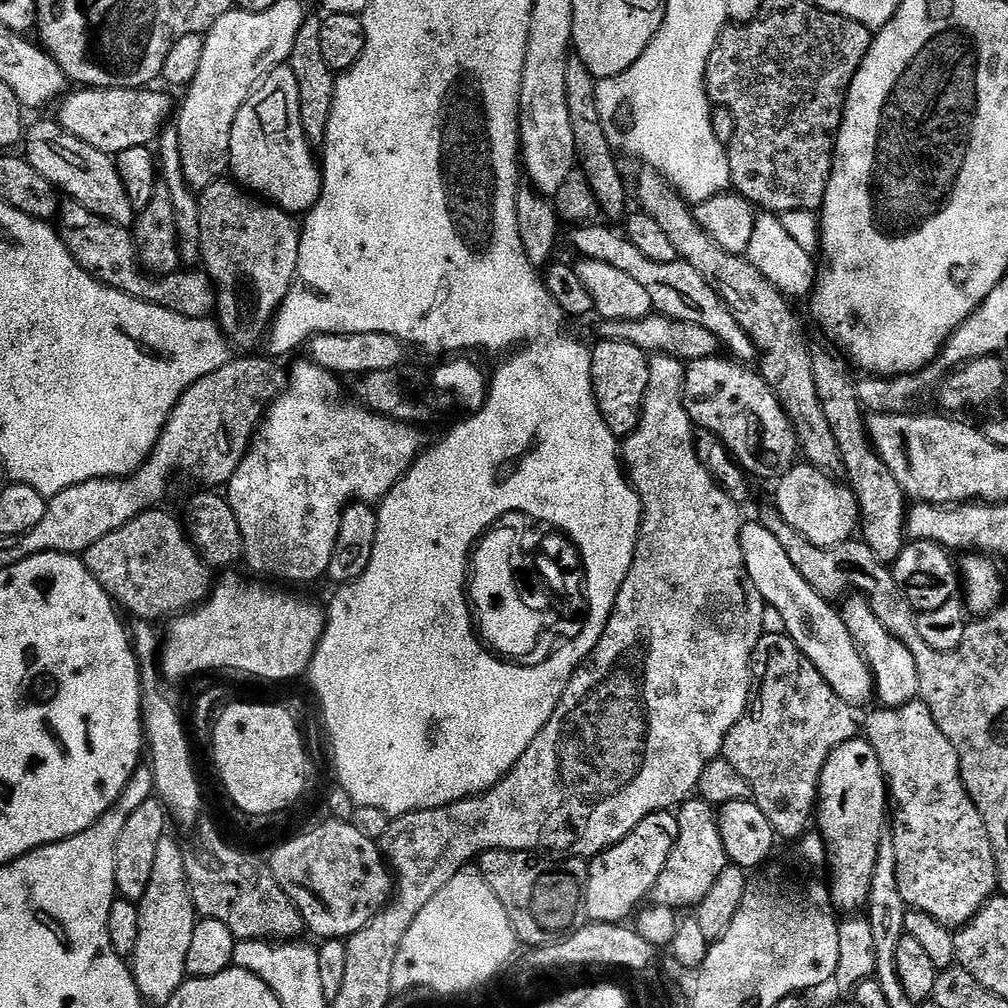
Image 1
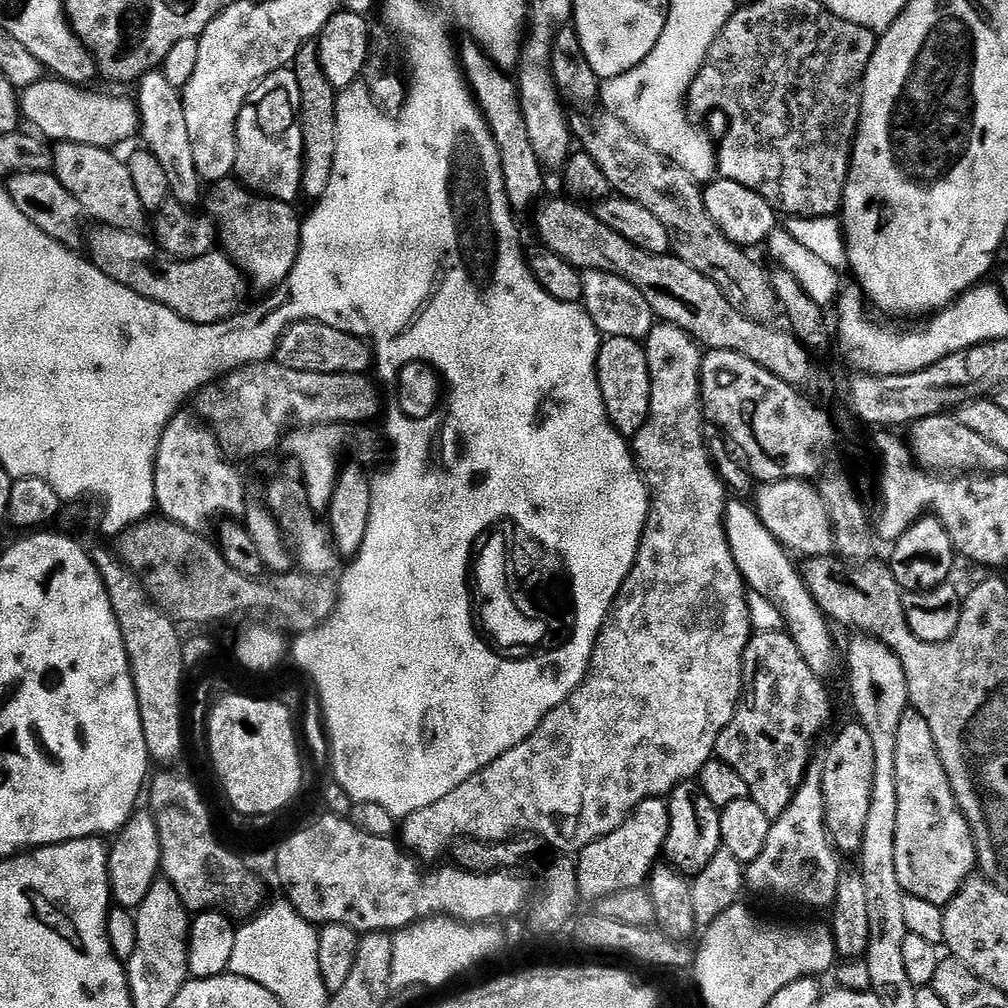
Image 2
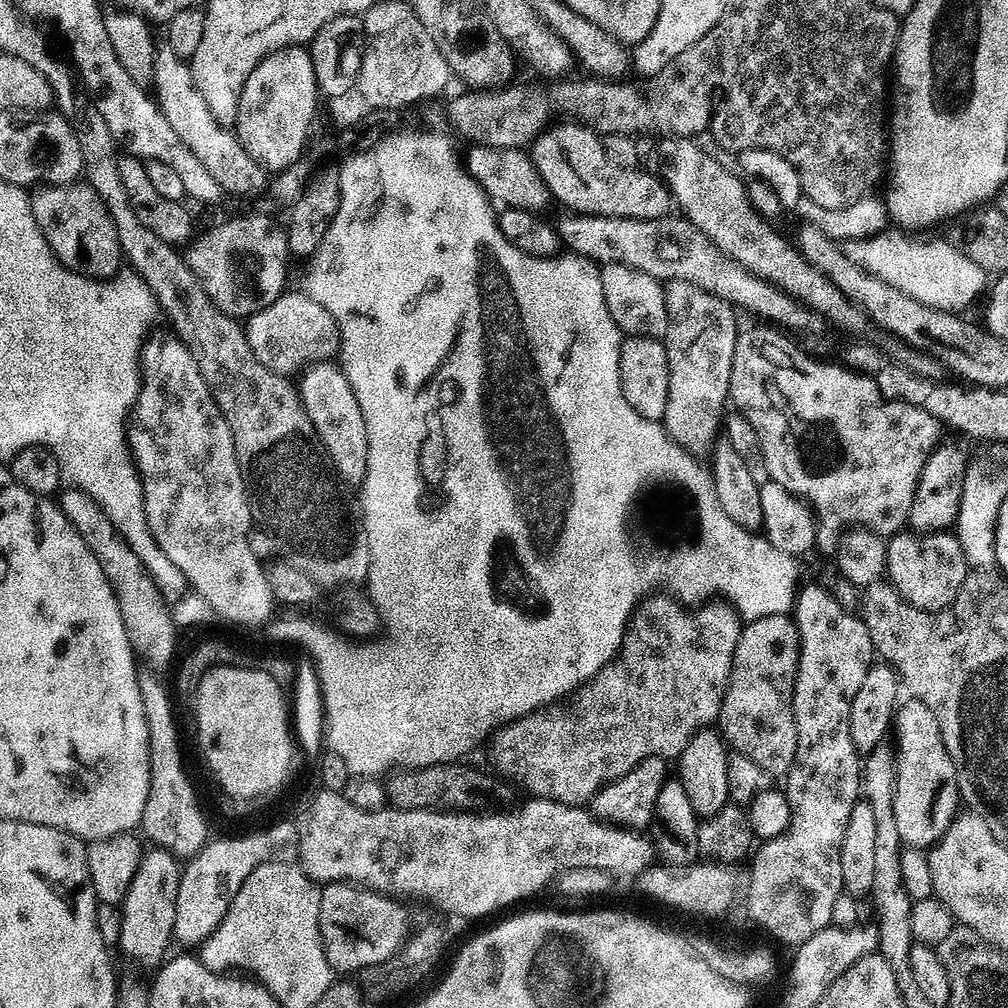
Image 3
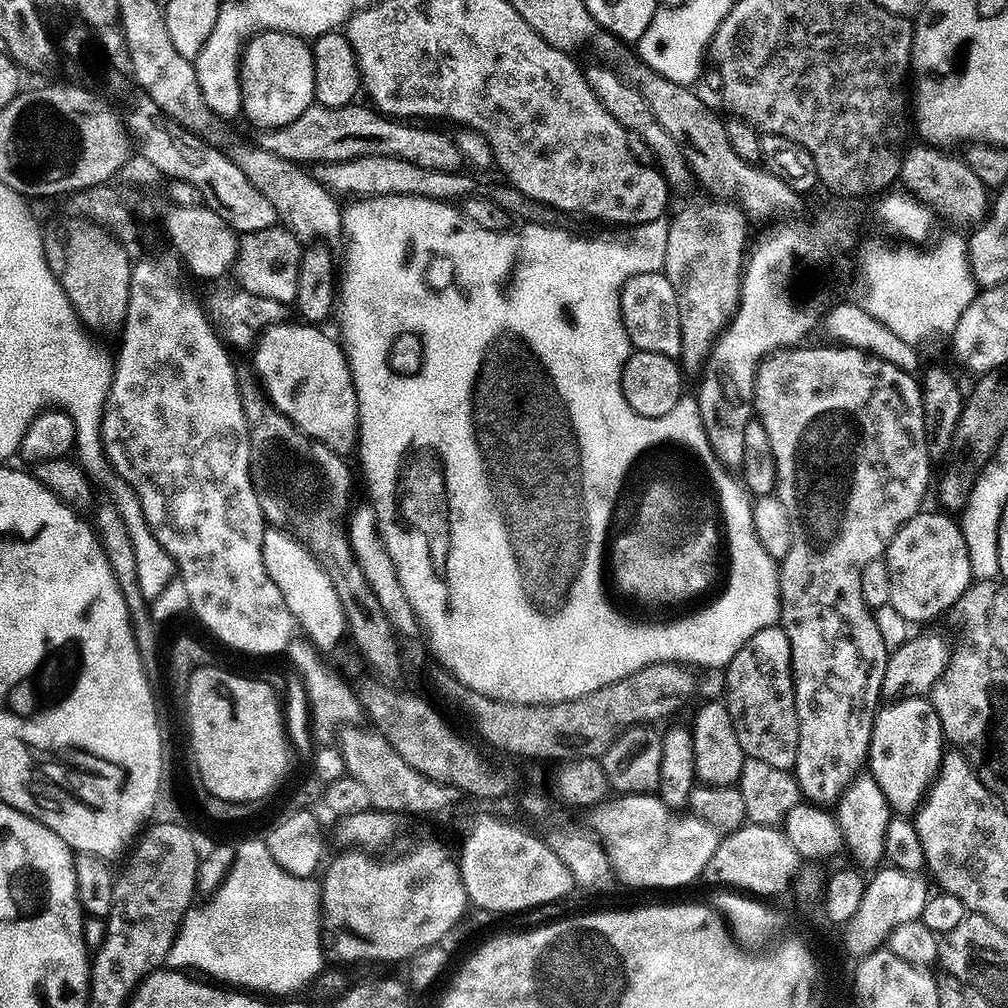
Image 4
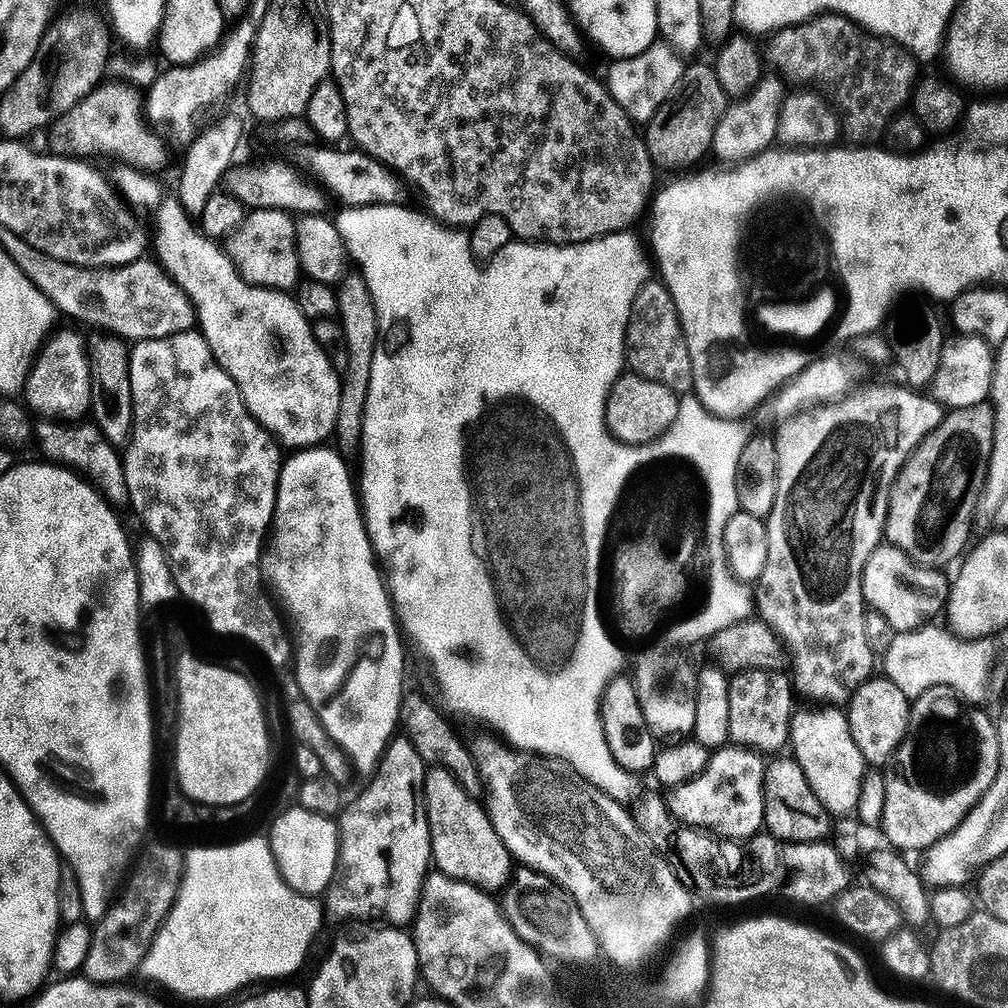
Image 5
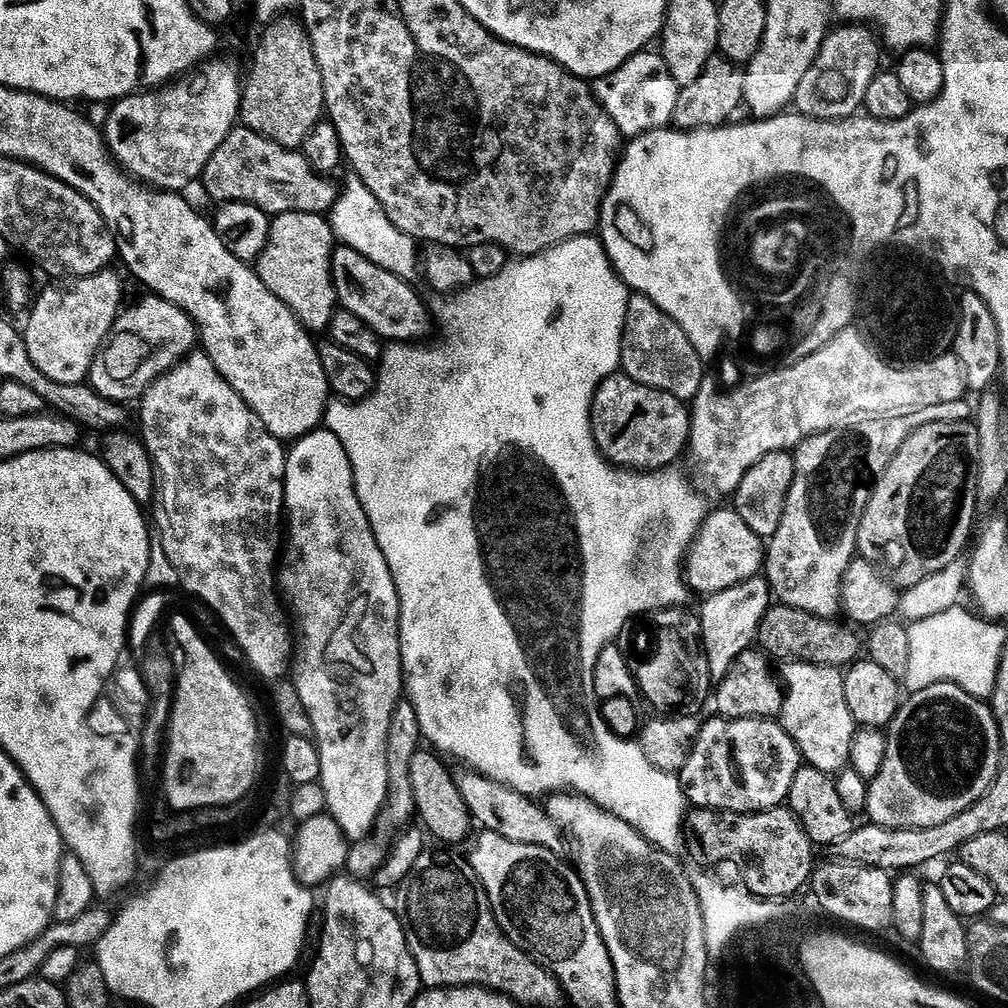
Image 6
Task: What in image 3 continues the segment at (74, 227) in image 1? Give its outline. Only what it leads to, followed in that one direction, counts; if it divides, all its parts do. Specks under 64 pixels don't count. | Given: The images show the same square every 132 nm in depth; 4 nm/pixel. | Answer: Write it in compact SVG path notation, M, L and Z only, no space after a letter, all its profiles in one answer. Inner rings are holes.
M244 216L214 229L201 240L199 237L187 249L188 269L195 274L210 302L214 302L222 314L244 322L278 302L285 294L289 287L290 253L287 231L279 226L275 220L249 220Z

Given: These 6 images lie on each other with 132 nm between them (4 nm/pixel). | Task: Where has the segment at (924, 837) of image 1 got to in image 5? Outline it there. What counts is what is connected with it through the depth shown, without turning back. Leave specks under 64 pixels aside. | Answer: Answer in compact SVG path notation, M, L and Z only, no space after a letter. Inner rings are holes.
M873 678L861 684L852 693L852 699L846 705L846 715L850 734L862 750L862 754L873 765L880 766L884 759L895 757L905 738L909 735L908 723L912 717L913 701L887 678Z

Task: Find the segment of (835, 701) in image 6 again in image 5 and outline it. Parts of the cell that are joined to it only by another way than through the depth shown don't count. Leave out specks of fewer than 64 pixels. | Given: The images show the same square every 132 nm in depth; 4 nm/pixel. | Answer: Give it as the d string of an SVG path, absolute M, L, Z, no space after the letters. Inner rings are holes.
M824 706L821 712L797 711L792 717L791 747L796 747L794 759L801 764L814 794L833 818L849 817L857 811L862 798L869 761L850 734L847 715L839 707Z

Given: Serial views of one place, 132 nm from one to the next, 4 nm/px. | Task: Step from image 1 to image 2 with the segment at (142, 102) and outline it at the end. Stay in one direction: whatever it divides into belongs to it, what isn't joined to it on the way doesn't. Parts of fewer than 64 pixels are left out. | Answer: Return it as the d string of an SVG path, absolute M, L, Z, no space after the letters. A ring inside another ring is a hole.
M59 78L38 80L19 93L21 117L27 123L29 120L41 137L52 142L69 140L75 144L112 150L117 147L115 144L124 144L131 136L137 135L140 114L131 99L123 100L120 96L103 96L100 92L88 91L92 90L79 84L68 84Z

